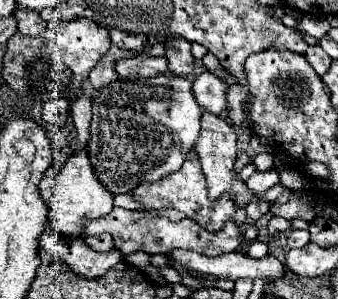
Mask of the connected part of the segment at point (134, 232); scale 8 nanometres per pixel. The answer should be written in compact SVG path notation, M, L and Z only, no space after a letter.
M114 208L112 214L100 220L92 220L86 226L86 234L112 234L116 250L122 254L132 254L138 250L150 252L150 254L168 254L168 250L184 248L184 250L194 250L204 256L220 256L222 252L234 252L240 242L242 242L242 232L246 226L236 226L236 222L228 222L222 232L208 232L202 226L198 226L194 220L190 220L186 214L178 210L148 210L148 212L132 212L124 208Z

